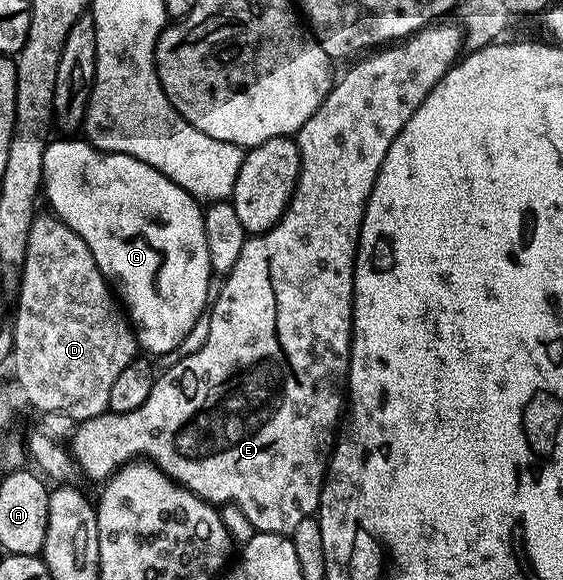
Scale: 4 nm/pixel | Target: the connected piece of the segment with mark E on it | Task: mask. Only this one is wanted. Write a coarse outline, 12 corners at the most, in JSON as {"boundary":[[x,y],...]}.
{"boundary":[[385,49],[296,135],[208,340],[79,421],[101,483],[154,463],[255,531],[318,509],[354,257],[404,128]]}

